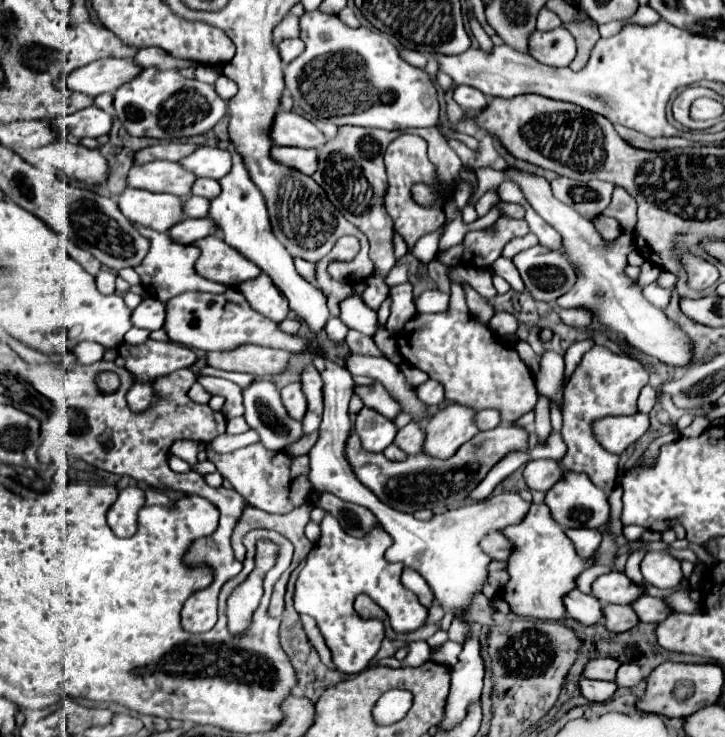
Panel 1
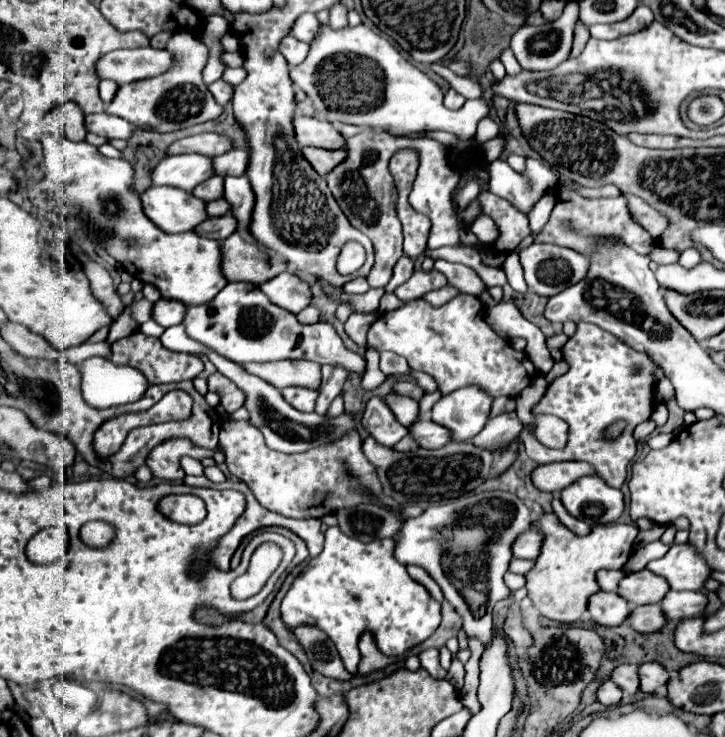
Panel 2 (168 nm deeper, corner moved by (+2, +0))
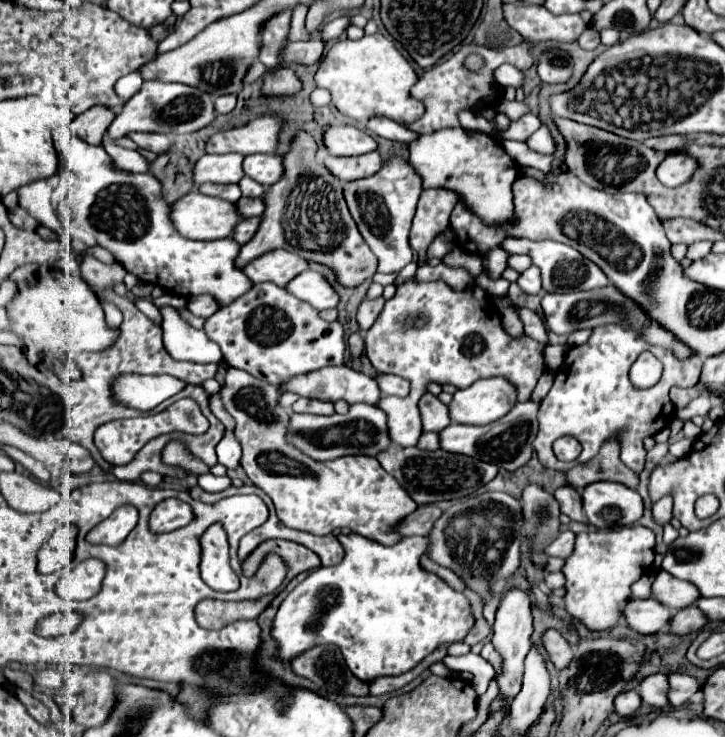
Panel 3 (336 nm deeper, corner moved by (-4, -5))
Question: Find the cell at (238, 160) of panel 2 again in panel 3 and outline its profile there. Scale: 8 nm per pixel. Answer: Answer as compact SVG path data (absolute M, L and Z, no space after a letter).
M247 155L243 161L243 171L247 177L255 179L257 183L269 187L273 185L273 181L281 179L283 173L283 165L281 165L281 157L279 155Z

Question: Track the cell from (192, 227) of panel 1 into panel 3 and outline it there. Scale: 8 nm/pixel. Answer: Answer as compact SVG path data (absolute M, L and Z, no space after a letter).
M249 217L249 219L241 219L237 225L235 225L235 229L233 229L233 235L231 235L231 239L235 239L239 245L243 245L243 243L247 243L251 237L253 237L253 233L257 231L257 225L259 225L259 217Z

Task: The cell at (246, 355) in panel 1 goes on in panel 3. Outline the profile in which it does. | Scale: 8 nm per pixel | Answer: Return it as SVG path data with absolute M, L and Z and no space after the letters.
M339 365L339 367L325 367L325 369L317 369L311 373L303 373L297 377L287 379L285 383L279 385L281 391L289 391L289 393L297 393L299 397L313 397L313 399L321 399L321 401L337 401L343 399L349 405L353 403L369 403L369 405L377 405L381 391L377 387L377 381L347 367L347 365Z

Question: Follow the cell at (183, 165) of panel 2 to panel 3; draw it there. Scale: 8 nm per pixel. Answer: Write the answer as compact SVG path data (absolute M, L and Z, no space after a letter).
M237 153L203 155L193 163L193 169L191 169L193 185L199 187L203 183L239 183L239 179L243 177L241 161L243 161L243 155L237 155Z

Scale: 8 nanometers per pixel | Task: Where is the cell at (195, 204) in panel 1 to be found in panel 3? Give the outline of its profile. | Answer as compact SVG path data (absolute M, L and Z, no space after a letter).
M241 197L237 203L237 213L241 217L259 217L263 213L263 201L261 199L249 199L249 197Z

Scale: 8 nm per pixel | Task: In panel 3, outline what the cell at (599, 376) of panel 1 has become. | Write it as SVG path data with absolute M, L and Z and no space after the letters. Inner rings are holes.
M605 325L593 329L593 335L587 343L571 347L567 351L563 365L555 373L555 383L549 395L541 401L537 415L539 433L533 441L533 449L541 465L555 471L567 471L573 465L593 459L609 435L617 435L623 431L619 437L621 461L635 475L639 475L645 465L643 439L661 431L675 415L675 407L669 399L669 389L673 385L693 387L699 381L701 365L703 361L699 357L677 361L673 355L669 355L669 349L645 345L645 341L637 337L637 333L633 333L631 329L621 329L621 325ZM643 351L651 351L663 363L663 377L649 389L637 389L629 381L629 369ZM561 435L575 435L581 441L583 453L571 463L563 463L553 455L551 445Z

